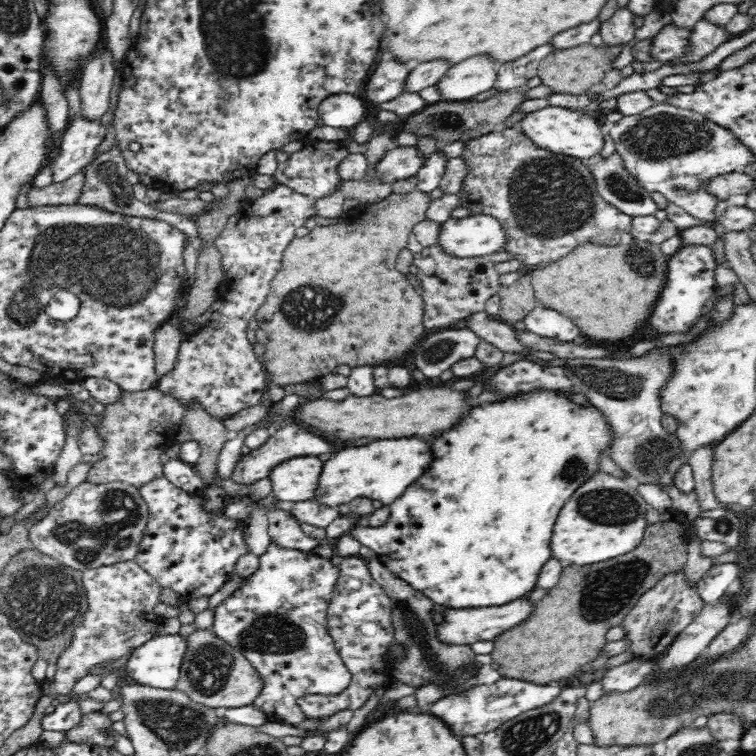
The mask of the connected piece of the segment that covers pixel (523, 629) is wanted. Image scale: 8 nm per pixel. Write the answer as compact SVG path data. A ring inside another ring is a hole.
M667 510L658 522L647 524L643 539L632 552L626 552L624 556L616 556L612 560L604 560L600 564L592 564L584 568L578 568L578 566L564 568L558 584L540 602L534 604L530 618L494 638L492 668L496 668L506 678L522 678L522 680L538 684L563 683L572 676L572 672L585 669L607 643L604 639L606 632L614 626L619 626L640 596L649 591L663 577L663 574L673 573L686 566L689 528L689 521L686 521L681 514L676 510Z

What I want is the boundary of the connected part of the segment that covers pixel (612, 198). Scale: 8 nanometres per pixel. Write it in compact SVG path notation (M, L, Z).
M613 151L589 166L599 195L627 216L653 216L658 209L649 192L628 171L624 157Z

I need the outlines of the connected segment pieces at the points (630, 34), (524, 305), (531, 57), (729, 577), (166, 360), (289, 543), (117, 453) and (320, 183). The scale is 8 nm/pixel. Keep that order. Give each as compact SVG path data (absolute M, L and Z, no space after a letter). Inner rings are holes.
M628 6L624 8L618 7L610 20L602 22L602 35L603 42L606 45L615 45L628 43L634 38L634 32L637 28L634 25L635 15Z
M524 272L511 286L502 287L498 296L501 300L499 316L502 321L509 320L514 323L522 320L538 304L528 272Z
M544 44L536 50L532 50L530 54L526 54L520 60L512 60L506 64L502 64L499 72L496 74L496 88L506 91L524 89L525 82L532 77L538 76L538 64L550 54L554 52L552 44Z
M741 560L732 563L715 564L704 572L704 576L697 582L700 597L706 604L718 604L720 598L726 594L728 586L738 578L741 572Z
M162 322L154 331L155 371L158 376L166 374L178 356L180 350L179 330L170 323Z
M272 509L267 511L270 538L272 541L290 549L314 551L320 548L326 540L320 540L306 535L299 527L298 521L288 517L284 511Z
M155 387L142 392L122 391L117 401L106 403L99 414L95 429L102 439L100 459L91 464L85 481L90 484L126 483L139 490L148 481L164 477L162 454L180 443L178 432L186 409L179 400L164 396Z
M336 141L314 142L314 144L308 144L299 151L289 153L285 162L277 164L273 176L278 185L289 186L292 190L313 199L324 198L334 192L342 183L339 180L337 166L350 153L344 143Z

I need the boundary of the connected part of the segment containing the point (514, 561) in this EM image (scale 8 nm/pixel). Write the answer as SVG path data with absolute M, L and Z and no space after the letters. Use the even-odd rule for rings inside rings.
M554 389L518 391L509 397L504 397L504 400L476 406L468 414L464 414L452 428L441 432L440 436L430 444L432 460L427 470L406 488L402 496L389 505L390 516L383 525L363 527L355 523L351 529L347 530L347 534L358 545L368 546L374 550L378 556L377 559L384 563L384 566L388 567L392 573L400 579L408 581L417 591L424 593L436 604L442 604L446 609L498 606L498 604L518 600L534 588L542 564L552 558L548 542L550 542L550 532L552 532L552 526L556 522L560 508L568 502L568 498L572 497L572 494L580 486L587 484L588 480L592 480L592 476L601 472L600 458L610 455L612 438L614 438L614 431L612 431L612 425L608 423L604 413L590 401L581 405L572 401L568 391Z

